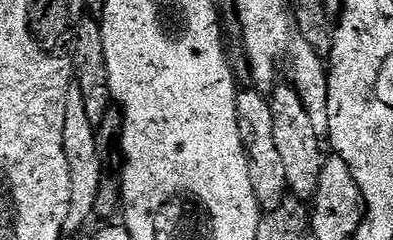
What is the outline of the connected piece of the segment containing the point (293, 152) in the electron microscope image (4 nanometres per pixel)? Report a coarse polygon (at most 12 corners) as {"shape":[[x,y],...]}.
{"shape":[[294,85],[269,94],[288,191],[312,197],[324,157]]}

